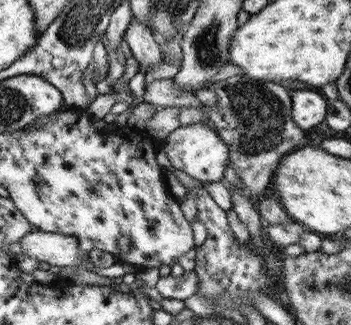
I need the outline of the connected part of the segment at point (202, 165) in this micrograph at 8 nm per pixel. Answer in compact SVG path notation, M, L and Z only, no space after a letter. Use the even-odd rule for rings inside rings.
M205 123L180 125L163 138L161 147L171 166L181 172L186 172L191 178L200 180L203 184L223 181L223 170L225 170L225 164L228 163L227 144Z

